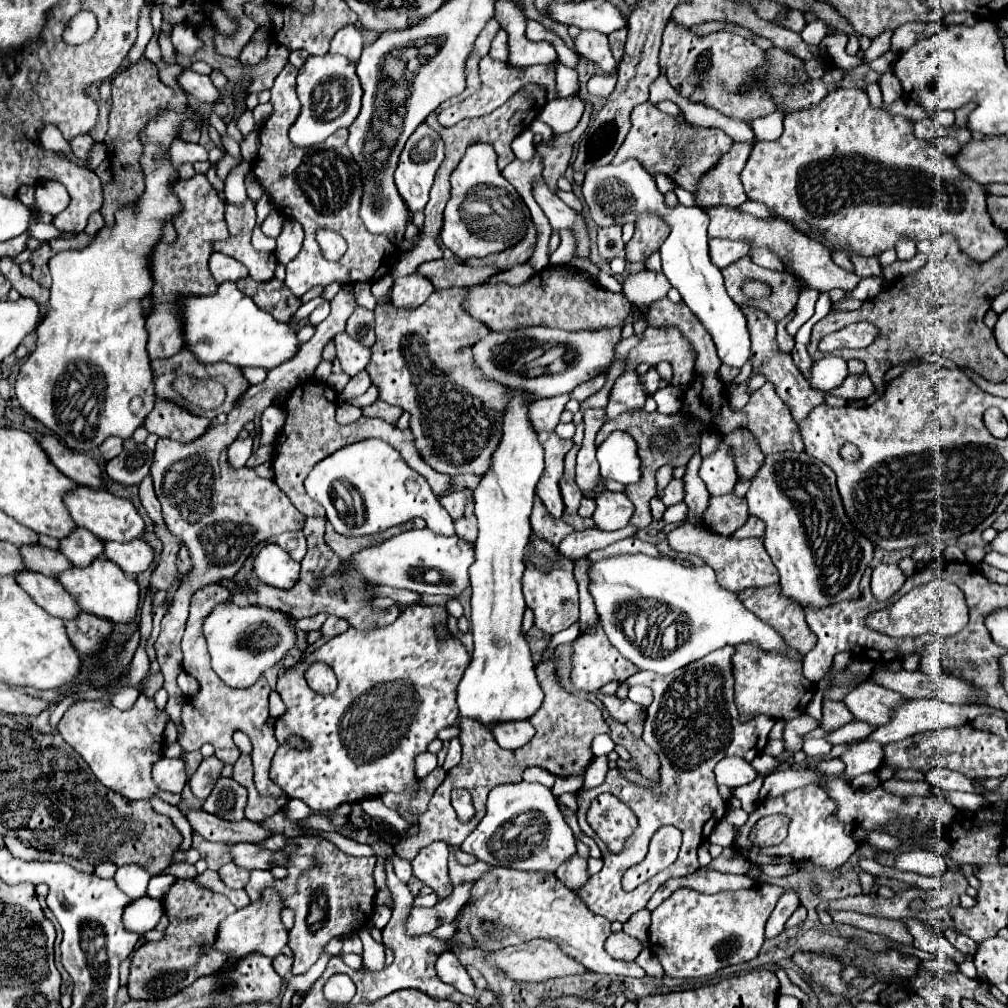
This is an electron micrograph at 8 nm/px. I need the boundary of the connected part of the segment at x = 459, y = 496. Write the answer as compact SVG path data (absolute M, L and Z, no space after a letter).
M457 491L457 493L449 493L449 495L439 497L439 503L447 509L447 513L451 515L451 519L457 521L457 519L463 515L463 509L465 509L467 499L469 499L469 497L467 497L463 491Z

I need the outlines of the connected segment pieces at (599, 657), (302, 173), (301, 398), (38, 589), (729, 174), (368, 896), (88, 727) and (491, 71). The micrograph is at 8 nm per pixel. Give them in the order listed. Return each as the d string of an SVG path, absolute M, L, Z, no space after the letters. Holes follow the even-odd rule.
M597 621L593 627L589 627L585 633L581 633L571 643L571 647L573 647L573 655L571 655L569 679L575 685L575 689L579 689L579 691L597 691L605 683L611 683L611 681L623 683L627 677L631 677L639 671L639 669L635 669L635 665L631 665L631 661L623 659L619 655L619 651L607 641L607 633L603 633L601 621Z
M287 63L271 87L271 105L275 111L261 127L261 145L259 145L257 161L253 165L253 173L263 181L277 209L297 219L305 229L305 241L299 255L285 266L284 284L300 298L313 285L325 287L333 281L373 283L393 267L393 263L389 261L395 259L393 259L391 241L385 235L369 233L357 215L359 201L361 201L361 177L359 177L359 165L353 161L345 143L347 129L335 131L327 139L327 143L313 145L309 149L299 149L289 141L287 131L299 115L299 99L295 95L295 75L297 69ZM281 173L285 173L285 179L279 179ZM319 227L333 229L341 233L343 239L347 241L347 253L337 263L329 263L321 255L321 247L315 241L315 229Z
M315 377L305 381L303 385L297 385L297 389L293 389L291 395L283 403L283 409L287 413L287 421L283 425L281 437L275 441L275 451L273 451L275 483L279 485L279 489L283 489L287 493L291 503L305 517L325 517L325 509L317 501L307 497L307 493L305 493L303 481L309 475L309 471L321 459L329 457L337 449L343 449L347 445L353 445L357 441L365 441L365 439L371 439L371 437L393 445L401 453L405 463L427 479L427 483L429 483L429 487L433 489L435 495L441 495L441 493L453 489L453 485L451 485L453 477L447 477L447 473L435 473L435 469L431 469L431 465L427 465L423 461L423 457L419 457L411 429L397 429L395 425L389 425L381 419L369 419L369 417L361 417L361 419L357 419L355 423L349 423L349 425L339 425L335 421L335 405L337 405L335 389L331 389L327 383L323 383Z
M23 569L23 573L15 575L15 581L39 607L43 607L53 617L73 619L81 611L73 597L53 577L45 577L41 573Z
M735 141L715 167L709 169L699 179L697 191L693 193L699 207L703 209L711 209L719 205L737 207L747 201L747 195L737 175L743 169L751 149L753 149L753 143Z
M287 837L287 845L283 847L287 855L309 855L319 861L315 869L299 871L289 865L285 879L273 879L267 871L251 871L249 883L245 887L251 901L259 899L265 889L275 889L283 901L285 907L289 907L295 913L295 925L289 935L289 947L293 949L293 975L305 973L321 953L321 947L333 939L333 937L345 937L349 933L355 933L361 929L361 925L367 923L369 915L375 907L375 881L373 881L373 869L377 863L376 857L353 857L337 849L331 841L323 837ZM311 903L317 903L315 919L311 919Z
M141 693L129 711L103 705L101 701L77 701L65 711L57 729L105 787L129 799L149 799L157 795L171 805L179 805L183 801L179 793L161 791L151 781L151 765L163 757L163 729L167 719L167 713L157 713L155 703Z
M487 55L479 63L479 75L481 75L481 89L477 93L473 93L465 101L455 103L455 105L451 105L451 107L447 107L447 109L443 109L439 113L439 121L441 121L443 127L451 127L451 125L455 125L461 119L481 117L481 115L491 113L493 109L501 107L513 93L517 93L527 83L541 85L547 91L547 97L555 99L555 91L553 91L553 87L555 87L555 75L547 75L547 69L543 65L531 65L531 69L507 69L507 63L497 61L497 59L493 59L493 57Z

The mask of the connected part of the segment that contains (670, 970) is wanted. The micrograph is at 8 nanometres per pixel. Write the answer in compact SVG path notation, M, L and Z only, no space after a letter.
M769 883L717 895L703 895L687 887L677 889L651 911L649 947L669 977L703 977L721 967L749 961L763 945L765 921L781 893L781 887Z

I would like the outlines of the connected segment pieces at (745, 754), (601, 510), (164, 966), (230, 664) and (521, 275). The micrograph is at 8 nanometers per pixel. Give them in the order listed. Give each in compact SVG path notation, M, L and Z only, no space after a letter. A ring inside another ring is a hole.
M723 647L707 657L687 665L685 669L677 669L671 675L655 675L641 671L635 677L627 679L625 685L647 685L653 689L653 701L647 707L647 723L643 729L643 737L649 737L649 745L661 755L661 781L657 787L645 789L629 783L623 779L615 769L611 769L605 777L605 781L589 789L579 805L577 819L585 835L593 837L603 855L603 869L597 875L591 875L587 885L581 887L579 895L583 903L597 915L609 919L609 921L621 921L625 923L633 913L643 909L651 895L663 885L667 879L691 875L699 869L697 863L697 847L709 837L713 827L723 819L727 805L725 799L717 793L713 767L725 759L725 757L741 757L745 761L753 761L757 755L763 753L767 735L775 723L775 719L769 717L755 717L747 723L739 721L737 709L733 703L733 675L731 675L731 655L735 653L733 647ZM601 793L611 793L619 801L623 801L639 819L639 827L633 832L625 845L625 849L619 854L613 854L607 846L599 839L591 825L585 819L585 813L591 805L591 801ZM661 825L673 825L681 829L683 833L683 845L679 851L677 861L673 863L673 869L661 871L649 881L645 881L635 891L627 893L621 887L621 877L627 867L641 863L647 855L647 845L653 833Z
M601 491L595 497L595 503L597 503L597 509L595 509L593 521L601 531L623 529L633 515L633 503L627 499L625 493Z
M179 879L169 893L163 899L165 913L169 915L169 927L165 929L163 941L149 941L143 943L131 961L131 973L129 973L129 997L131 999L161 999L169 997L187 985L191 985L195 979L203 975L211 975L221 967L223 957L217 951L211 951L207 955L199 953L199 945L211 945L215 939L219 923L237 911L237 907L221 893L213 893L209 889L199 887L195 881Z
M233 601L219 603L203 621L203 635L211 655L211 667L229 687L251 687L255 681L279 663L297 641L293 619L279 609L261 605L239 607Z
M523 263L523 265L515 265L509 271L499 273L499 277L491 277L491 281L485 281L483 285L499 285L499 283L507 283L507 285L521 285L527 279L531 279L535 275L535 271L531 269L531 265Z

